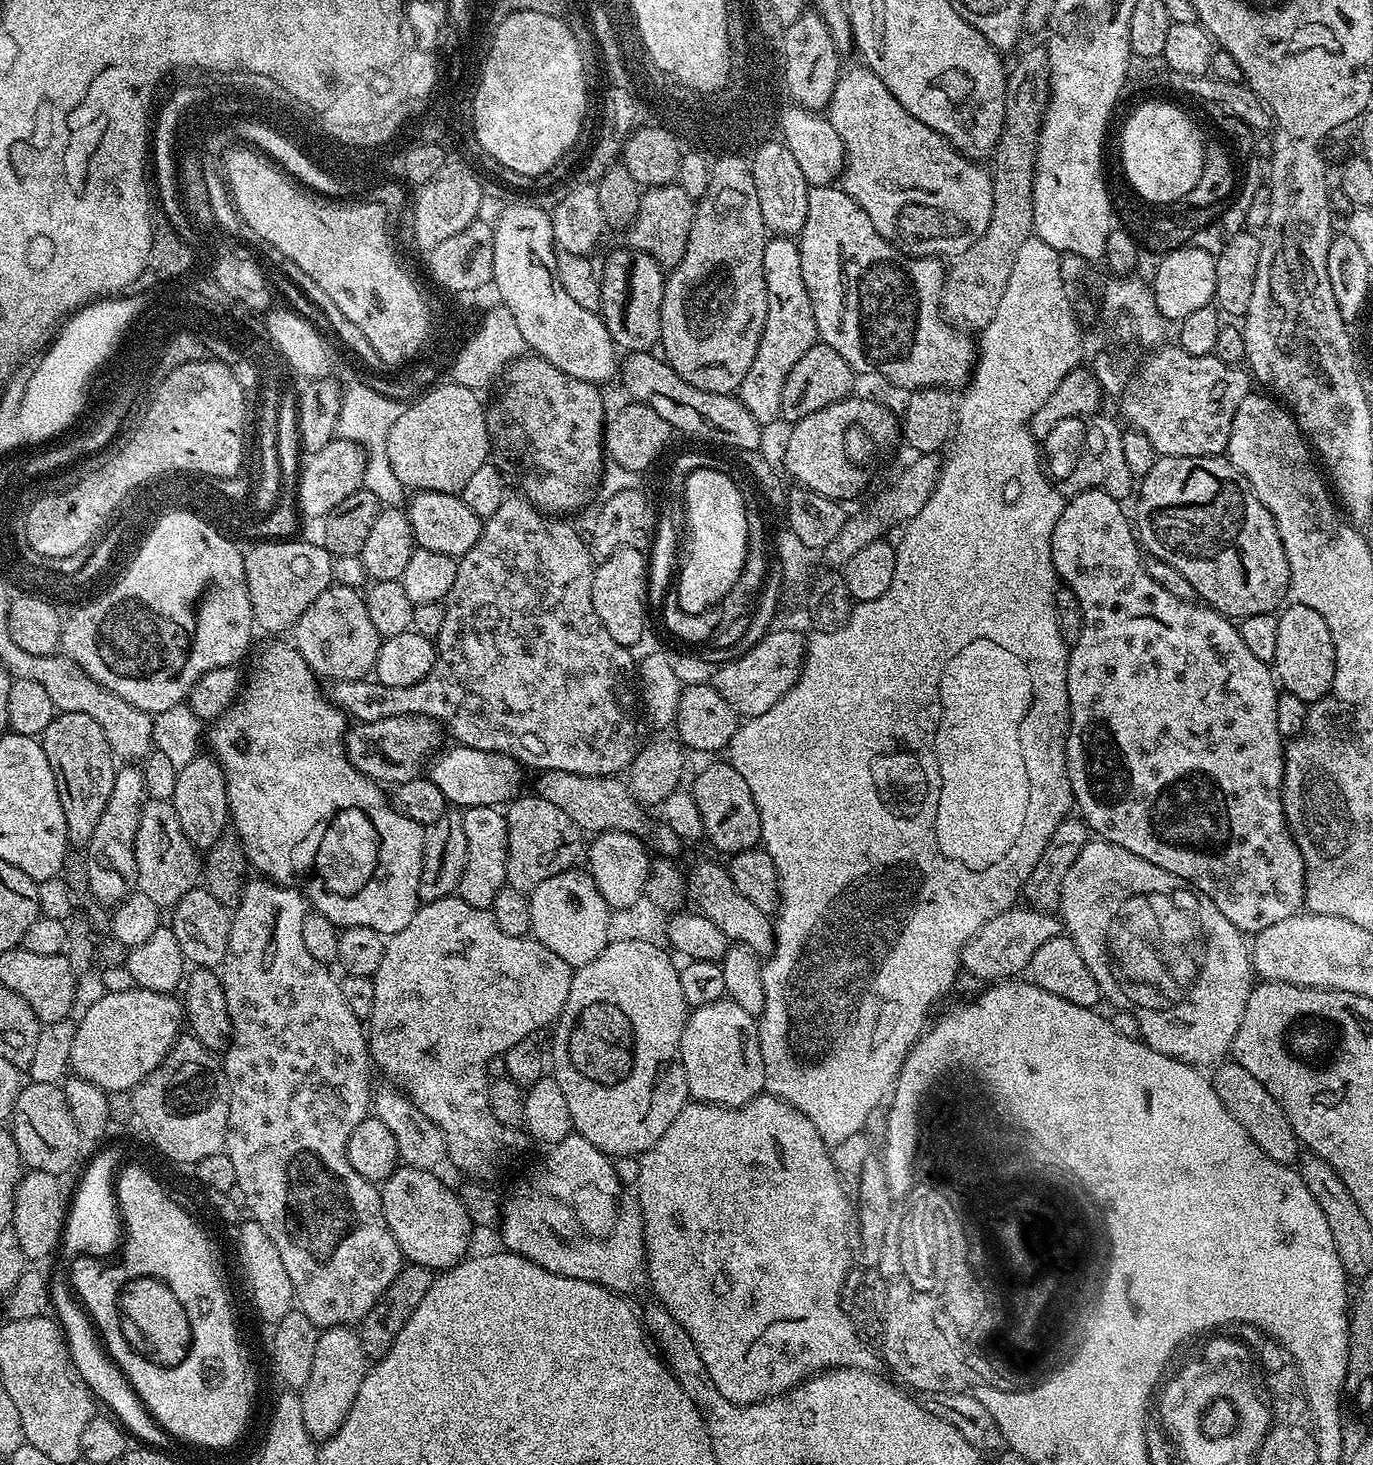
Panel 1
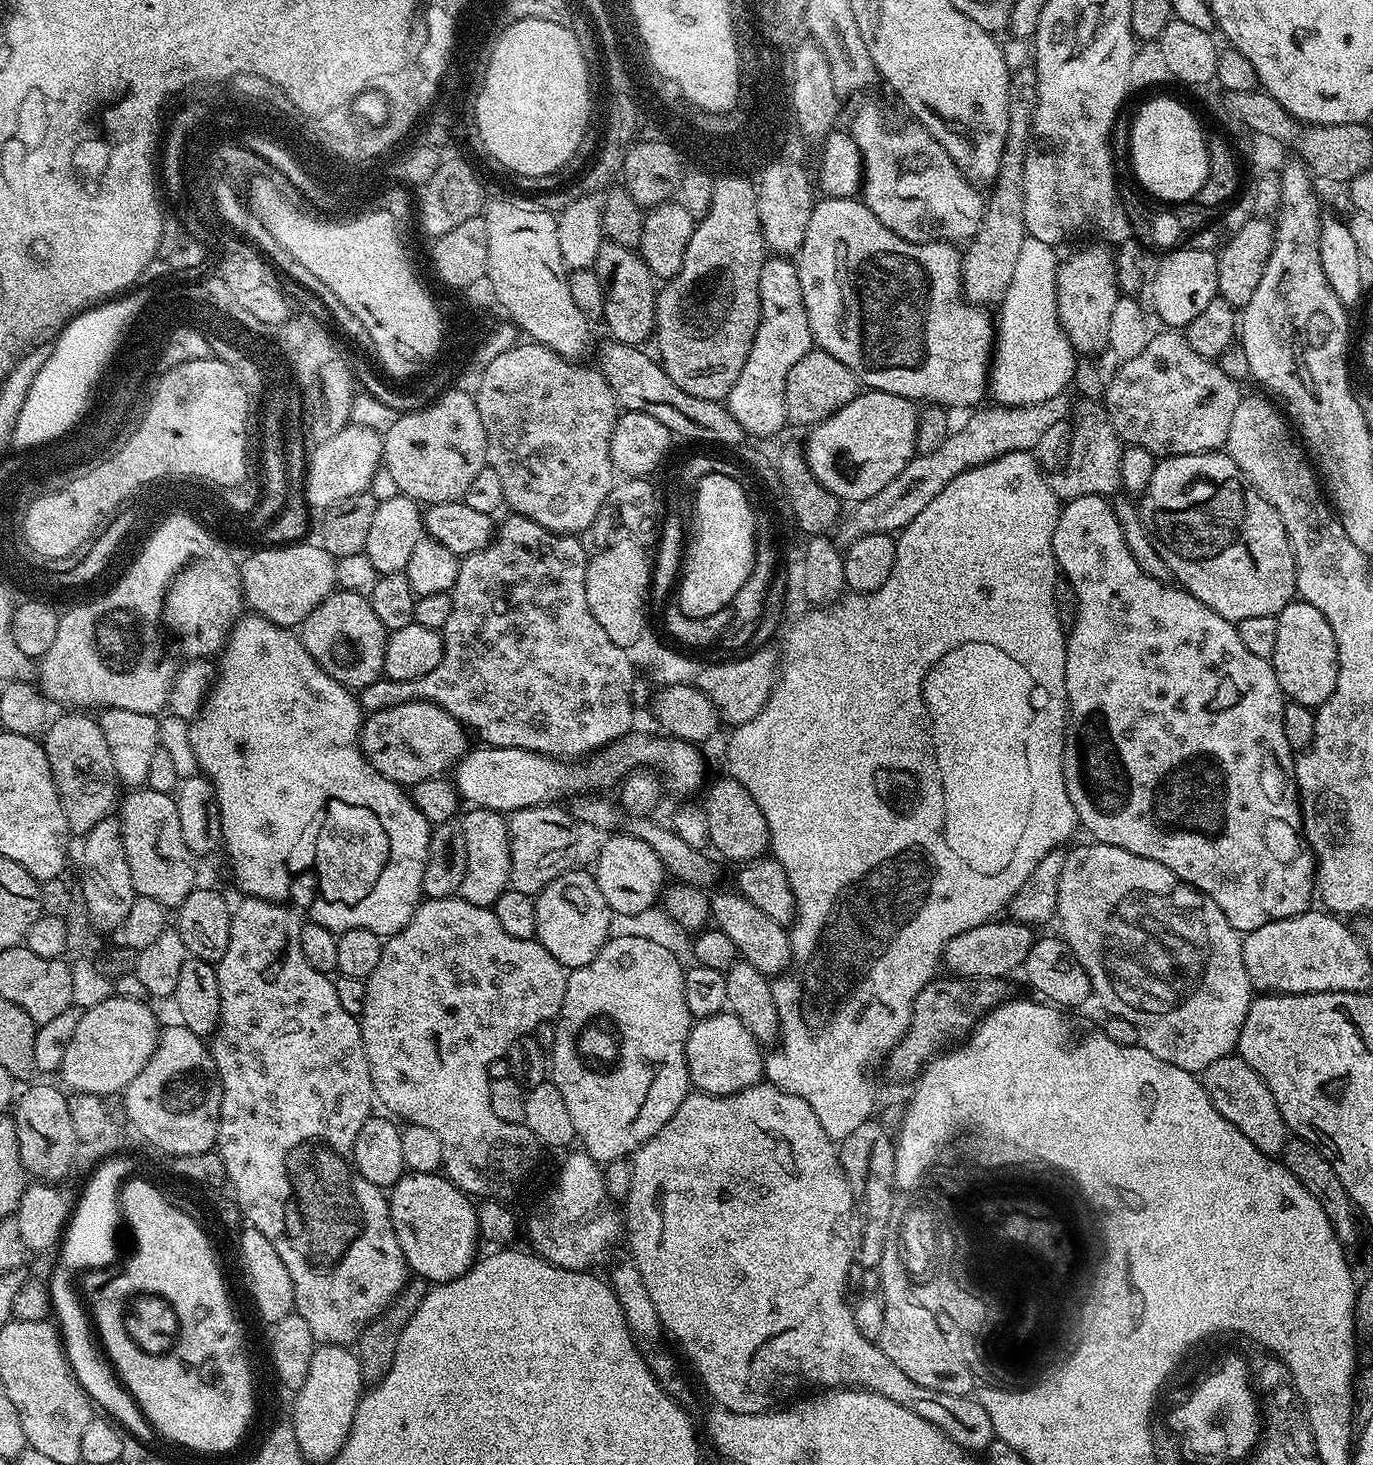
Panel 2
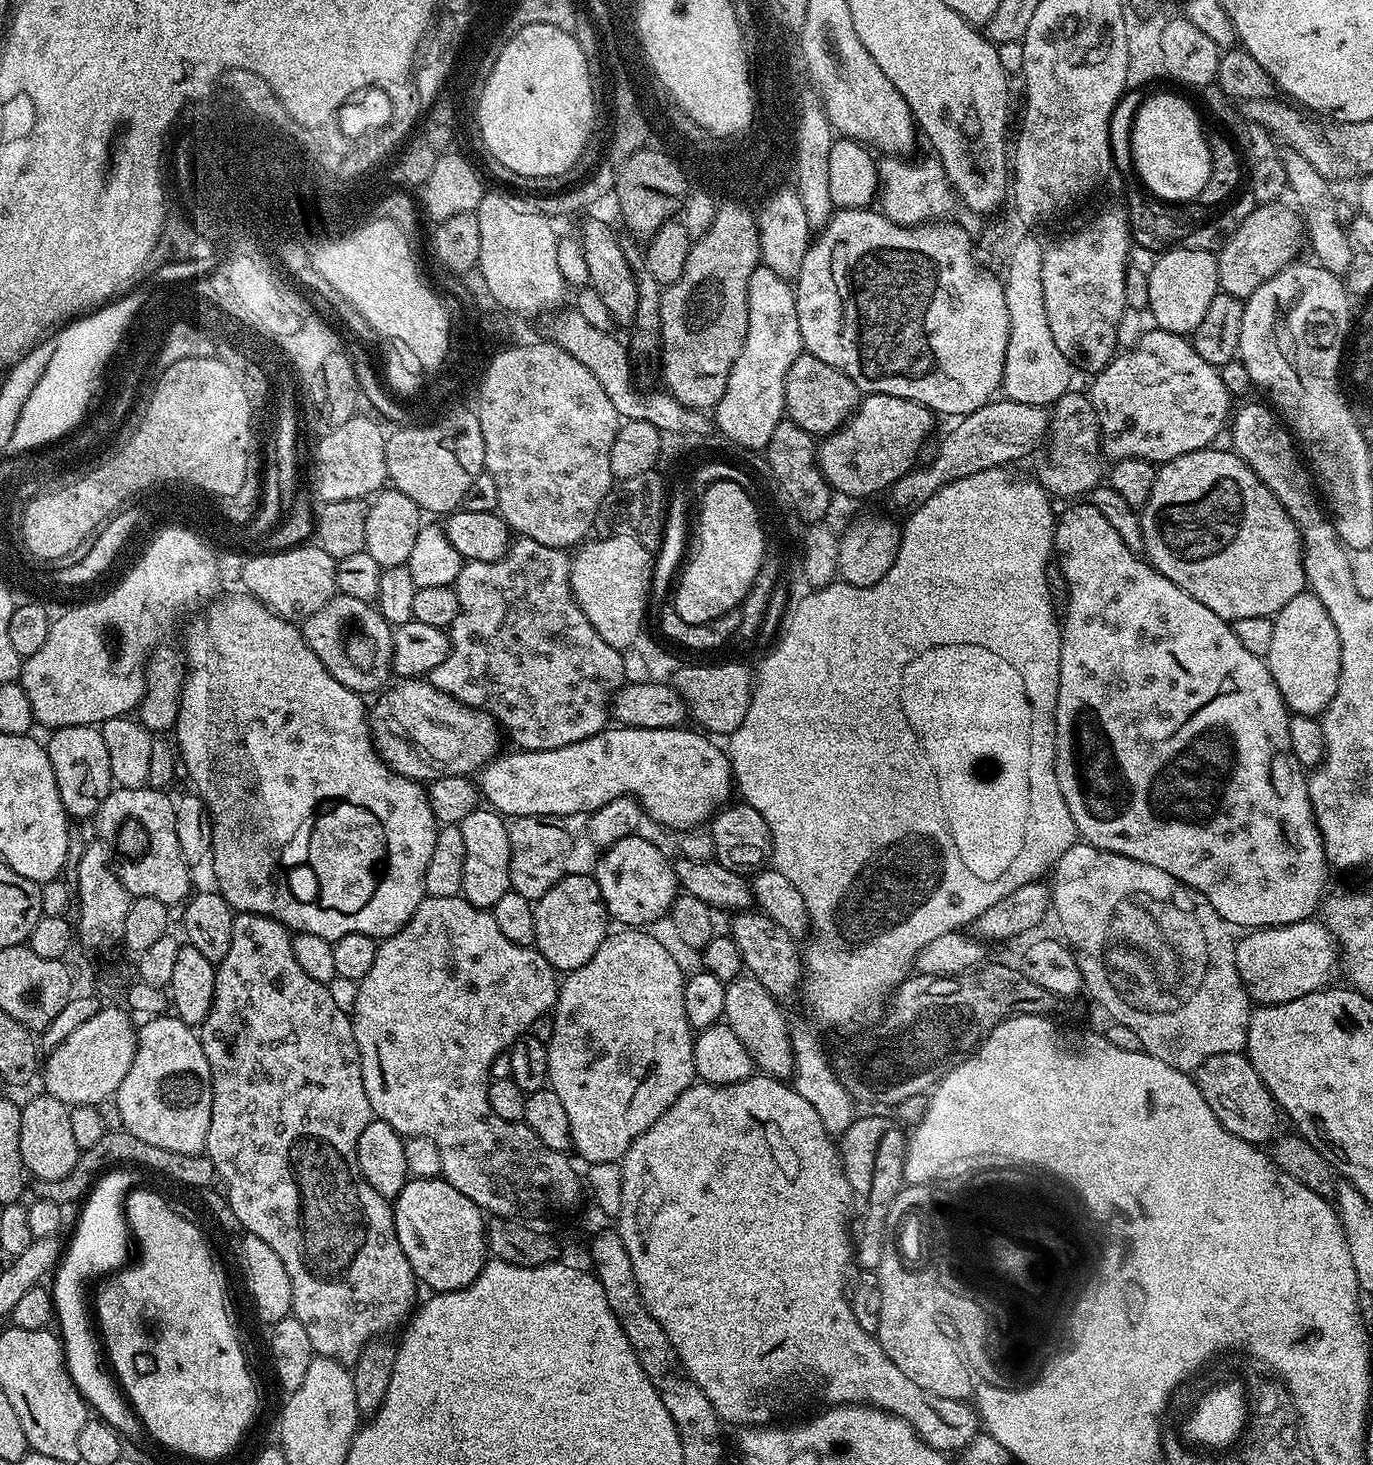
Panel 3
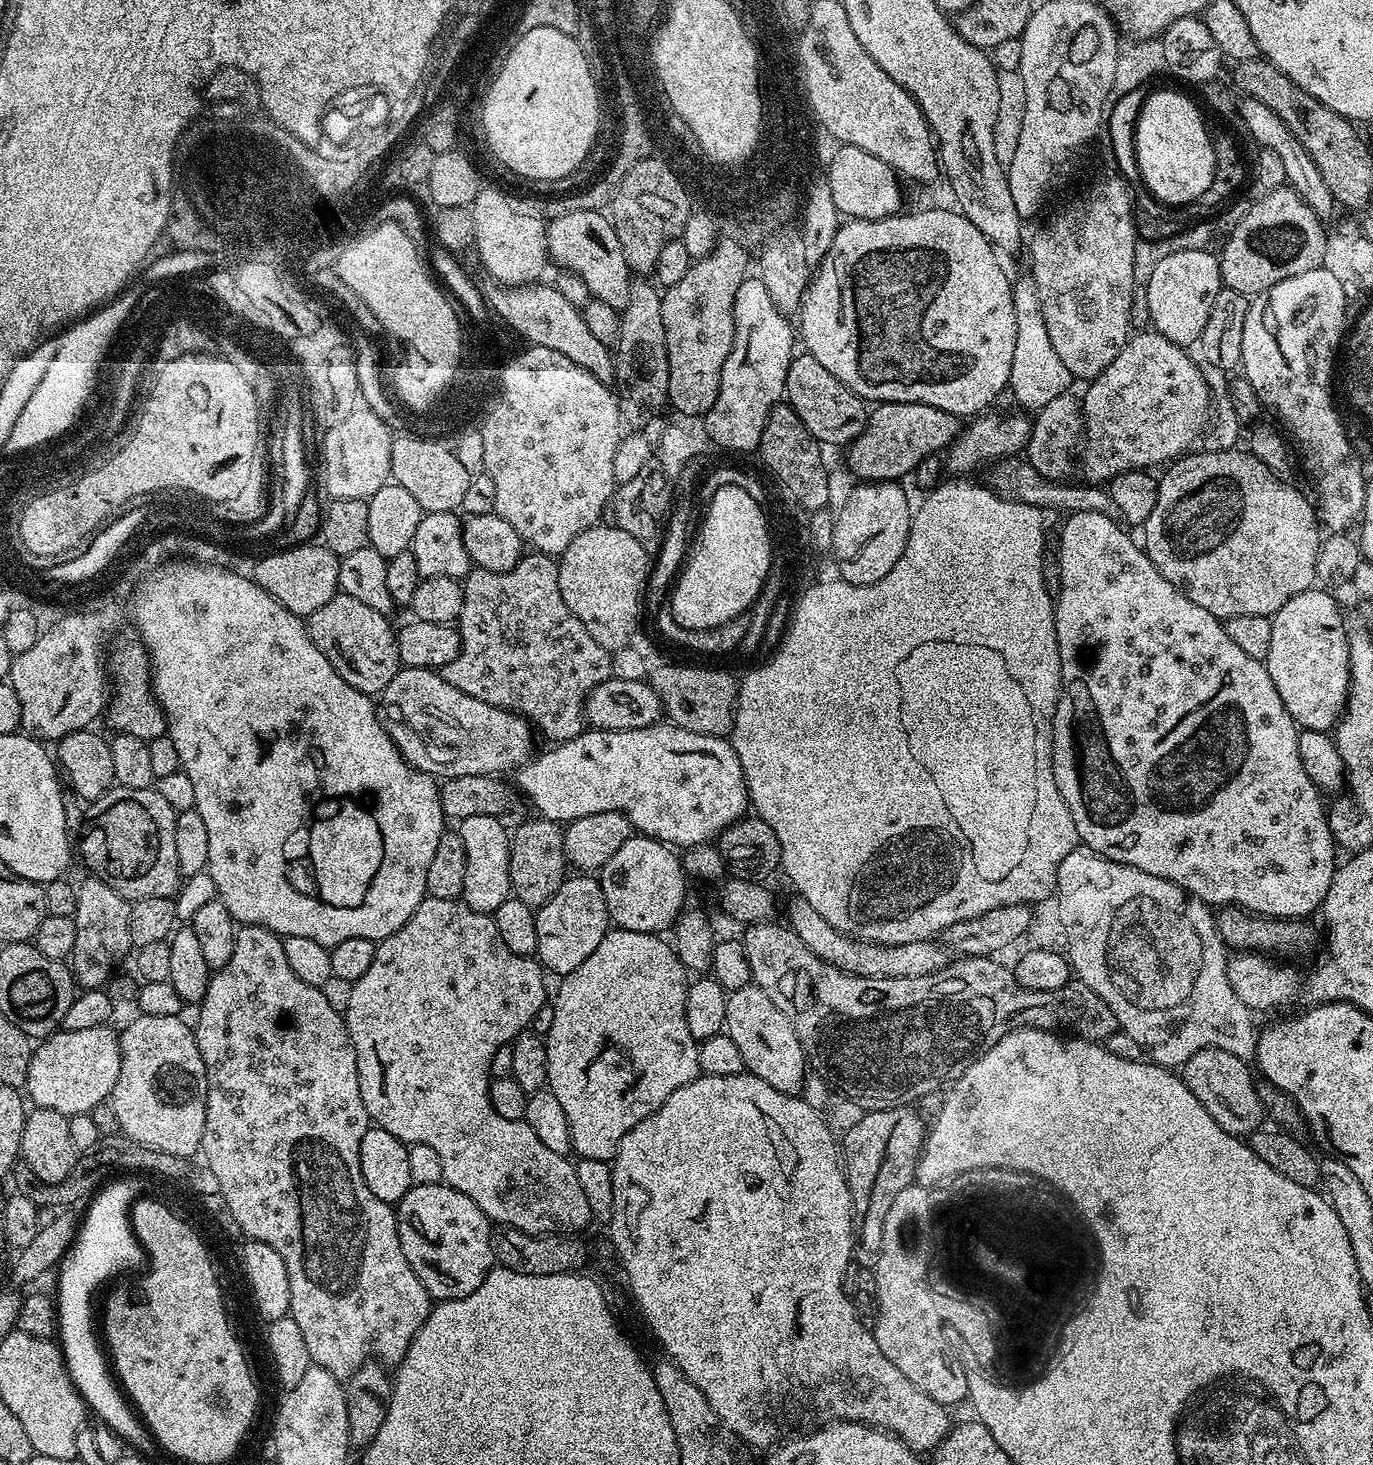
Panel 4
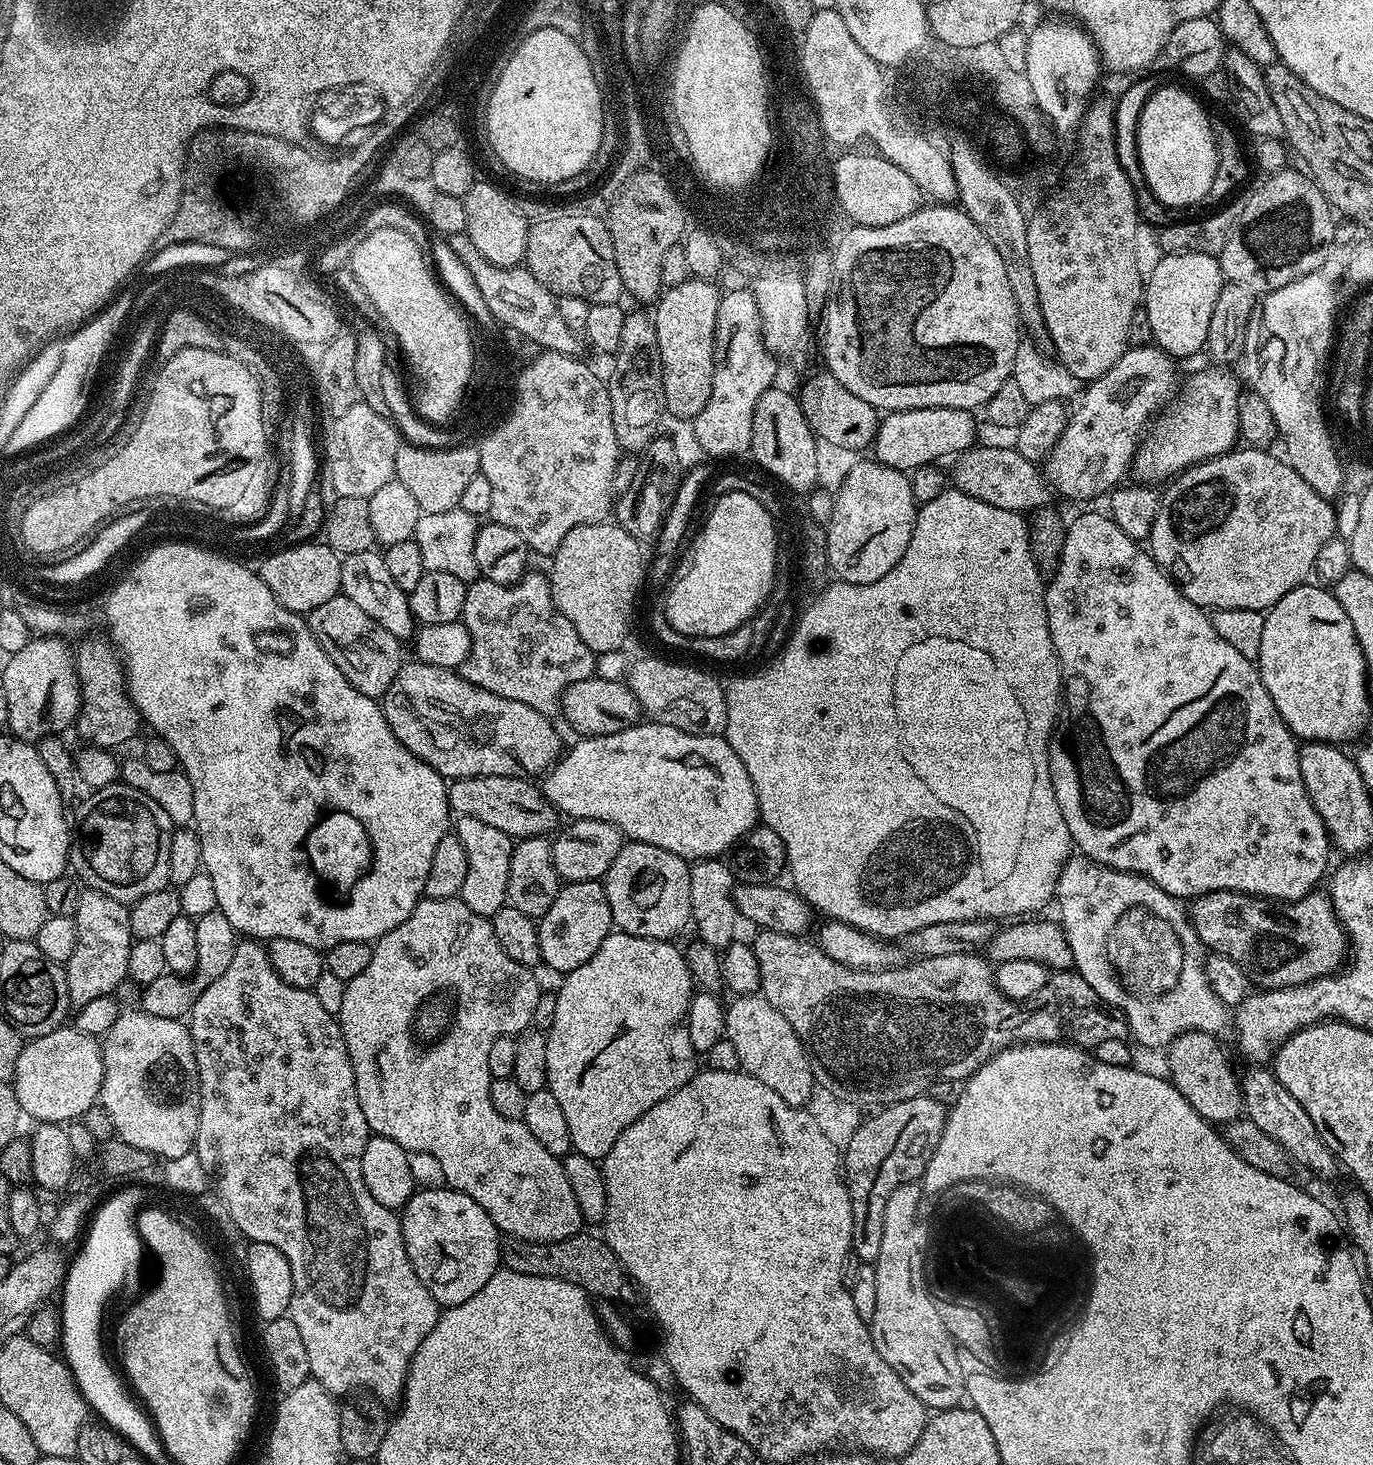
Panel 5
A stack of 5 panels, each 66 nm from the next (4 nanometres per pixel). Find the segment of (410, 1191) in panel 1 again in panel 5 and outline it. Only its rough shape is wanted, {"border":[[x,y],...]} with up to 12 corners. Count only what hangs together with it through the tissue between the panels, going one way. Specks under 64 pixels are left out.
{"border":[[412,1193],[404,1249],[441,1309],[501,1267],[502,1233],[466,1194]]}

